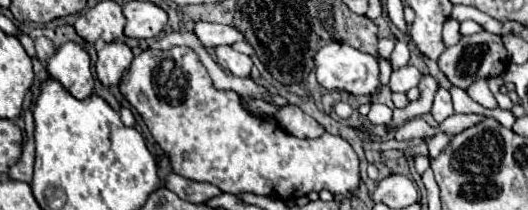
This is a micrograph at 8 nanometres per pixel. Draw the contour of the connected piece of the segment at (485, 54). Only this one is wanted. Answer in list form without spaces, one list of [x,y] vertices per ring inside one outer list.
[[[479,32],[475,36],[467,36],[467,38],[461,38],[457,46],[451,46],[451,48],[445,48],[443,54],[439,56],[439,68],[441,72],[449,78],[451,84],[467,90],[475,80],[479,80],[477,76],[481,78],[491,78],[491,76],[501,76],[507,68],[507,50],[501,42],[501,38],[497,34],[489,34],[489,32]]]

